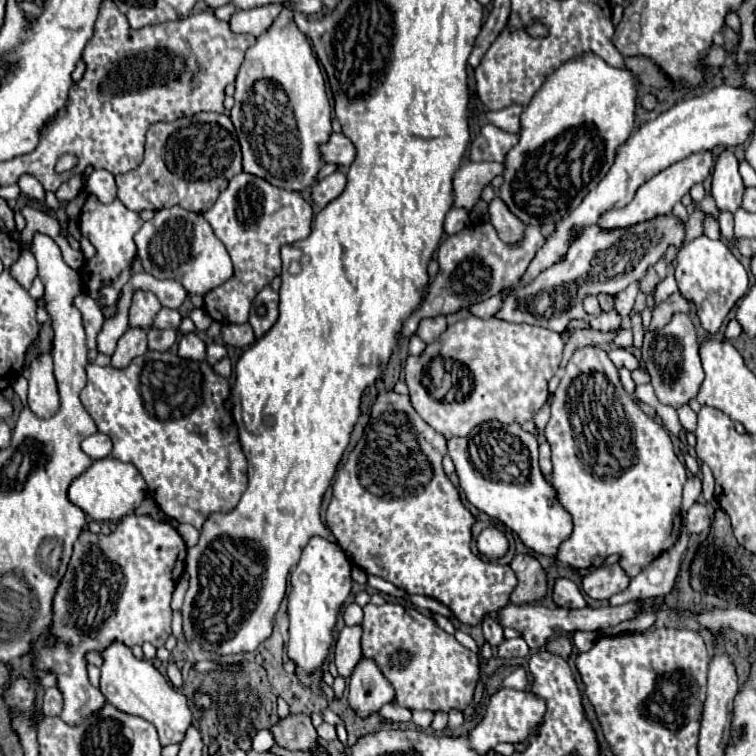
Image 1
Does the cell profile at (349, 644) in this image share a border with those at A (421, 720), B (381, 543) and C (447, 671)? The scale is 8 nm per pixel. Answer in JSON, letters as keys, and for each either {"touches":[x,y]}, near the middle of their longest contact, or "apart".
{"A":"apart","B":"apart","C":{"touches":[360,640]}}

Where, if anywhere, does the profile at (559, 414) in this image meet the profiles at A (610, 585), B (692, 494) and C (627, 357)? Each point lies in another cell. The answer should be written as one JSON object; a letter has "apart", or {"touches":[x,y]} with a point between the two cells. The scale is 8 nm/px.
{"A":{"touches":[623,569]},"B":{"touches":[682,495]},"C":{"touches":[611,359]}}

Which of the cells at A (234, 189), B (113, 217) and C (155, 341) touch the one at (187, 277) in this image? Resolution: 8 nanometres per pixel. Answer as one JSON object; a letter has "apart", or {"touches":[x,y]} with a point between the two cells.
{"A":{"touches":[225,248]},"B":{"touches":[134,240]},"C":"apart"}

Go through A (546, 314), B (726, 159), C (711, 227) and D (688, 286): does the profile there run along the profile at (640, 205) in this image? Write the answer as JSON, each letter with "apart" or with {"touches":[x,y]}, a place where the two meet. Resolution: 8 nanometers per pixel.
{"A":{"touches":[632,226]},"B":{"touches":[712,167]},"C":"apart","D":"apart"}

